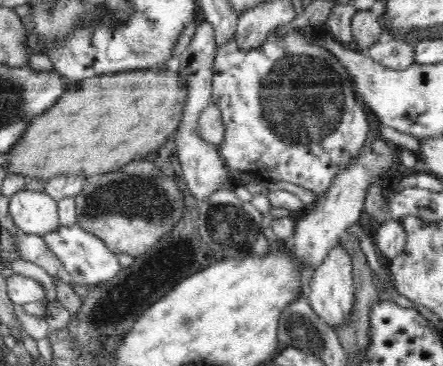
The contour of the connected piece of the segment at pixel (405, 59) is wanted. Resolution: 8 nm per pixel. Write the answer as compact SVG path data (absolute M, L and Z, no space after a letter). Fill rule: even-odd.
M386 38L366 52L380 65L394 70L408 69L415 63L415 44L402 39Z

